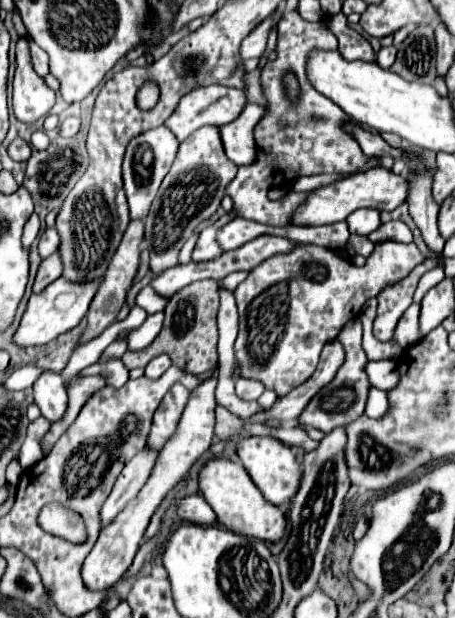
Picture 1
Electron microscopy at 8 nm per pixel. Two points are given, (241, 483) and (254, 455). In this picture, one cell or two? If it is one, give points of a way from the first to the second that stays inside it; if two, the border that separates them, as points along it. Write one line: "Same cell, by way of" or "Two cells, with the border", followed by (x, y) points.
Two cells, with the border (234, 457), (244, 464), (246, 471), (250, 474), (256, 487), (260, 489), (266, 501), (279, 505), (286, 510)

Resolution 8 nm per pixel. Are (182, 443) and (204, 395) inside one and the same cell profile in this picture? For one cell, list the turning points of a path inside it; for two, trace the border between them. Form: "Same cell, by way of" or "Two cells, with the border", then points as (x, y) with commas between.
Same cell, by way of (195, 419)

